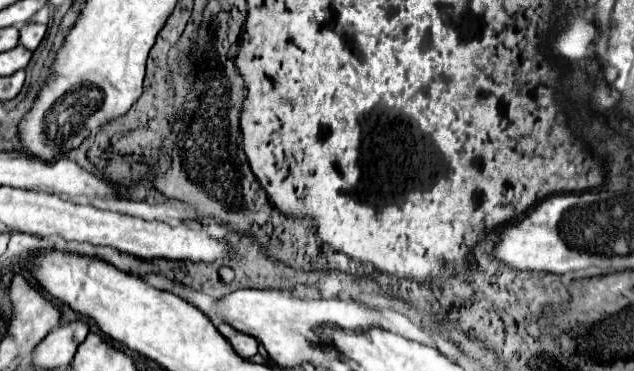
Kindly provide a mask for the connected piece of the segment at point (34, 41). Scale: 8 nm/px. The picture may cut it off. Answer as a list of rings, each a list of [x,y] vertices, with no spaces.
[[[29,22],[29,24],[23,24],[21,26],[21,38],[19,38],[19,42],[27,48],[27,50],[35,50],[39,44],[41,44],[41,40],[43,40],[43,36],[45,36],[45,30],[47,30],[47,26],[45,24],[33,24],[33,22]]]

